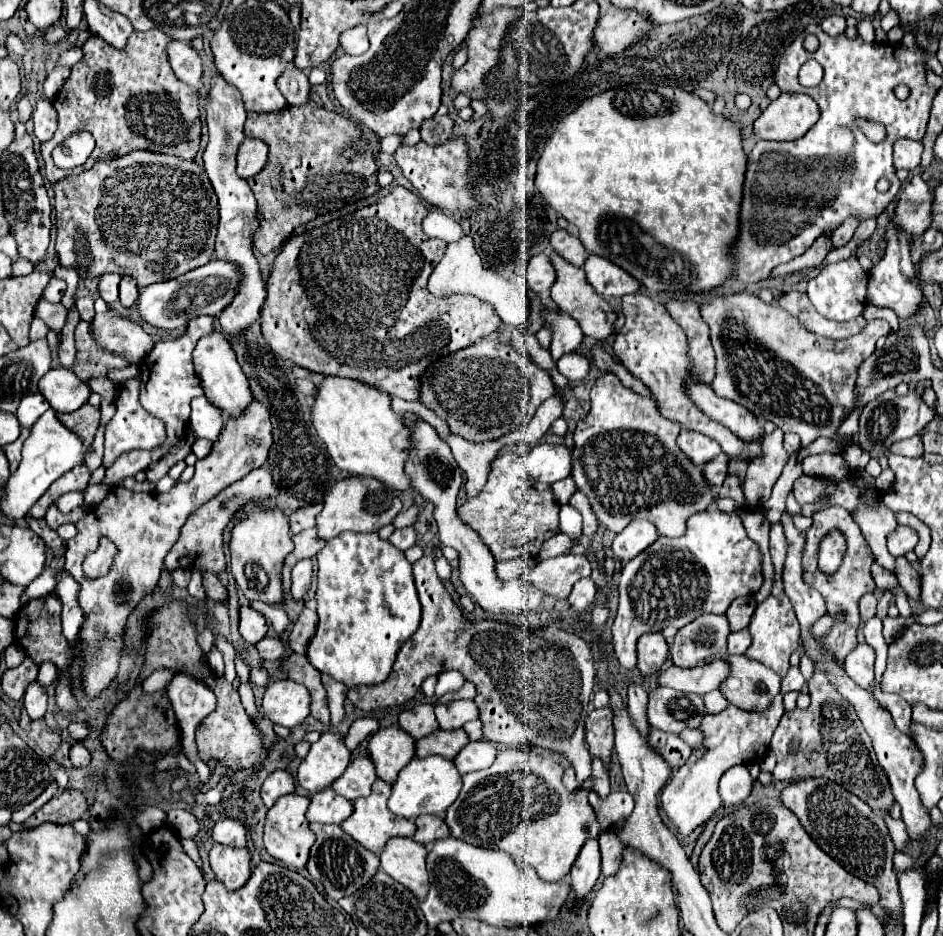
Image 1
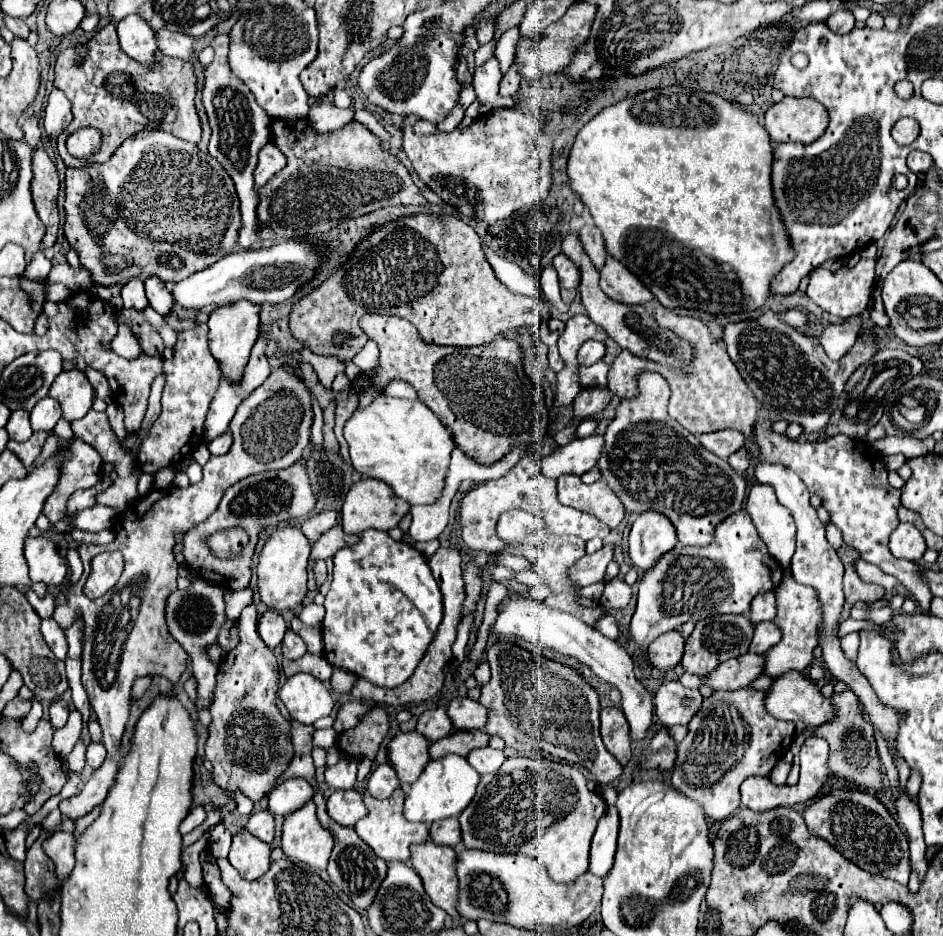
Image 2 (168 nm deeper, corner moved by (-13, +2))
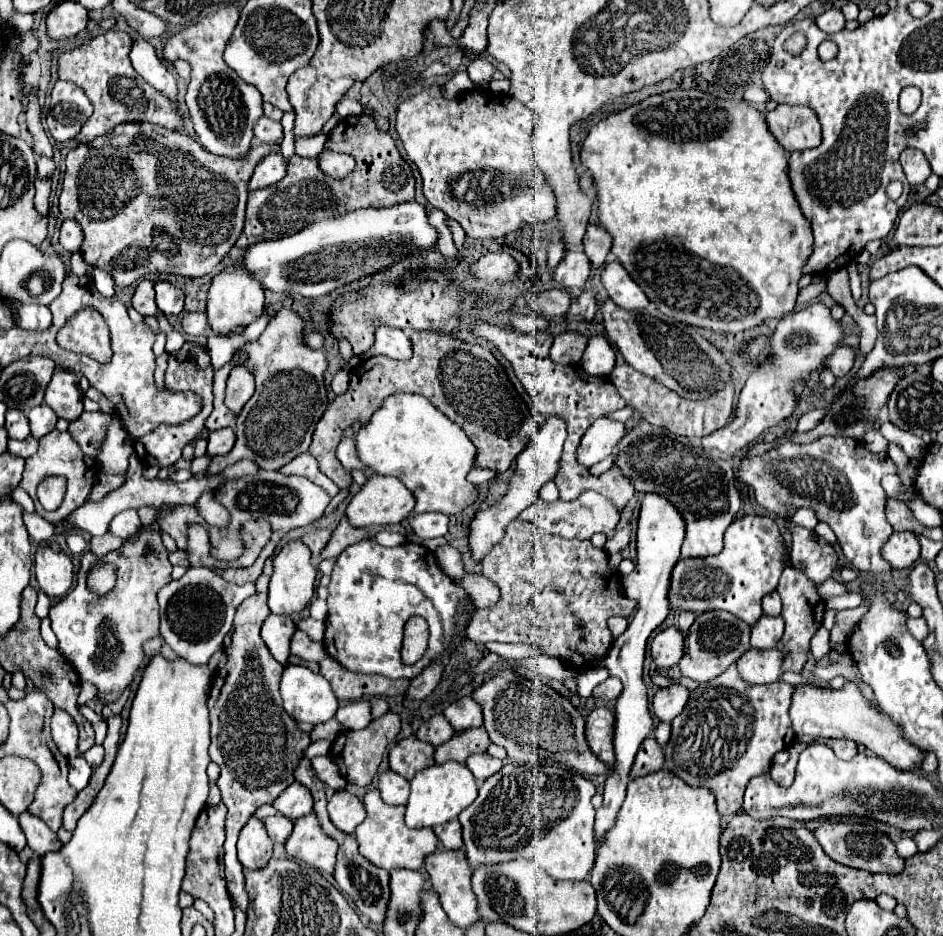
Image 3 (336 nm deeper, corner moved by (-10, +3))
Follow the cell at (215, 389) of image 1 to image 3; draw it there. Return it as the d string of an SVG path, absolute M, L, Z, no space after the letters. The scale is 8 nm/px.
M235 263L213 277L207 293L207 315L215 331L229 333L237 325L253 323L263 313L263 307L265 307L265 289L259 281L253 279L249 271L245 271L241 263Z

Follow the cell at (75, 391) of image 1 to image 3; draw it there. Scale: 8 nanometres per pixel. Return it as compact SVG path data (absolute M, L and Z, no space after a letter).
M55 371L45 391L45 403L57 413L57 417L75 421L83 413L83 393L77 375L73 371Z

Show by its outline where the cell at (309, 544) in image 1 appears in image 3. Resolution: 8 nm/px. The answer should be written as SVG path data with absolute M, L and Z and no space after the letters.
M341 519L337 529L331 535L331 541L327 543L325 551L321 553L321 559L335 559L335 557L339 557L349 545L363 541L363 537L367 537L367 535L369 535L367 529L365 529L365 535L363 535L363 529L357 529L357 527L349 525L347 519Z

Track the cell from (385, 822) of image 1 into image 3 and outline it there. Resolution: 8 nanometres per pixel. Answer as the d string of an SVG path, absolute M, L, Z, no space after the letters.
M373 789L365 795L363 805L365 805L367 817L357 827L355 839L359 843L359 853L367 861L371 861L375 867L381 867L385 871L393 871L393 869L417 871L417 869L423 867L425 857L437 851L439 841L437 841L435 833L431 829L409 829L403 821L405 807L393 807L393 805L383 803L377 789Z

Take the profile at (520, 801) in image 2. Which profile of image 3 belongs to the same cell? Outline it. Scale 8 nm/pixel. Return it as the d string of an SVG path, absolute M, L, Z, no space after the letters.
M505 765L497 775L491 775L479 787L479 797L473 801L461 815L459 821L463 825L463 841L471 867L481 865L497 865L515 859L535 861L541 869L545 869L553 879L569 879L583 881L589 877L589 871L595 863L595 809L591 799L595 795L595 785L585 779L581 773L565 771L561 767L537 765Z

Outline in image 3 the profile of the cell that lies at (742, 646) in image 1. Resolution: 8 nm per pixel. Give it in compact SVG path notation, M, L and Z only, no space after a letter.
M763 615L751 629L751 647L755 649L773 649L779 645L785 631L781 617Z

